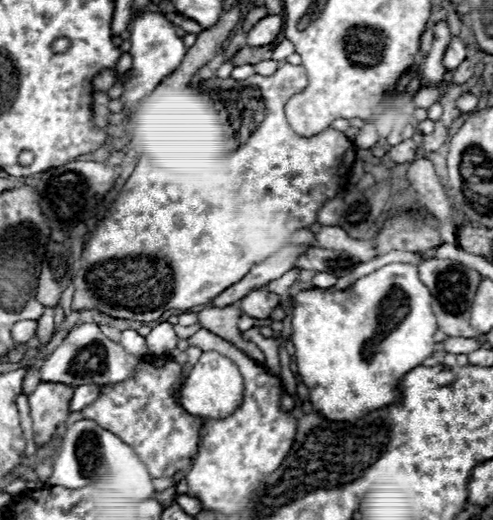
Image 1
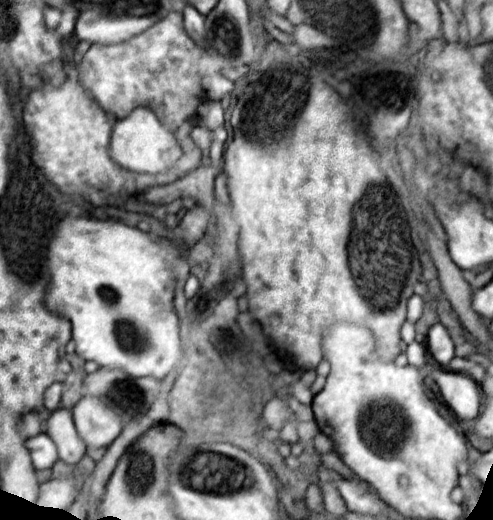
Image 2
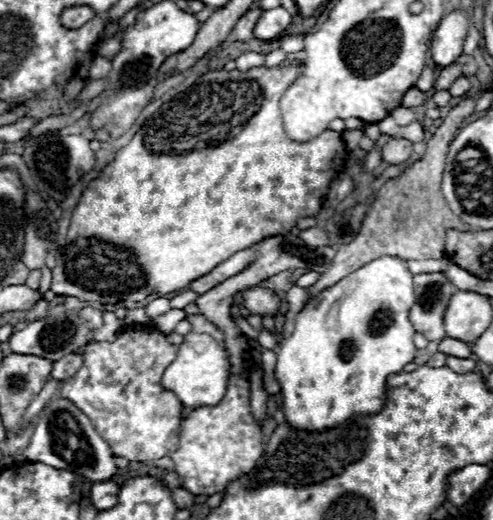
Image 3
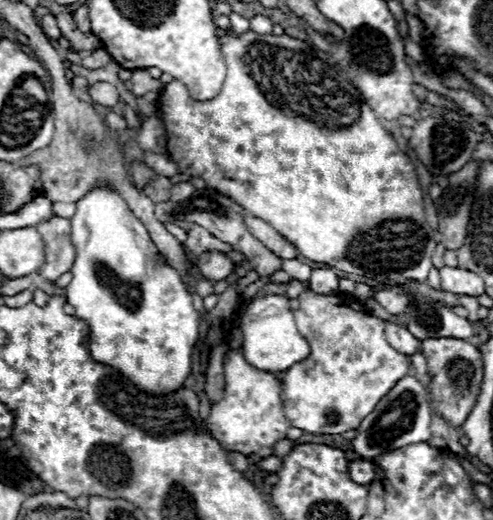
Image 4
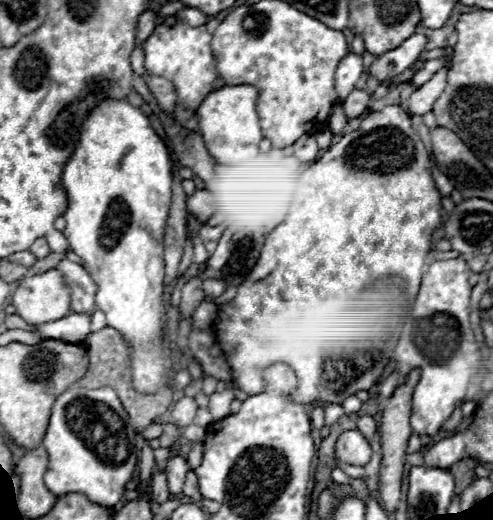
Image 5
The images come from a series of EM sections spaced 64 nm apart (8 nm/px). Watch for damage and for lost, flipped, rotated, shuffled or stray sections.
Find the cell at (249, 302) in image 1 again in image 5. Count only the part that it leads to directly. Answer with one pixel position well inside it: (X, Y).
(201, 204)

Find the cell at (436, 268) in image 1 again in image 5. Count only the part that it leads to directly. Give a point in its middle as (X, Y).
(82, 290)

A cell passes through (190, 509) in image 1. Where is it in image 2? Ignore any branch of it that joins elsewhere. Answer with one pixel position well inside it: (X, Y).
(53, 74)

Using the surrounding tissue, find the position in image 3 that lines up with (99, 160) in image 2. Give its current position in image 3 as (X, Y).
(225, 408)

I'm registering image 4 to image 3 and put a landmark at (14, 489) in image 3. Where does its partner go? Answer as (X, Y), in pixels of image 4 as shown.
(446, 474)

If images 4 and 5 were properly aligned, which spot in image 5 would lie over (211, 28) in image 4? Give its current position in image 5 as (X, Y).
(303, 425)

